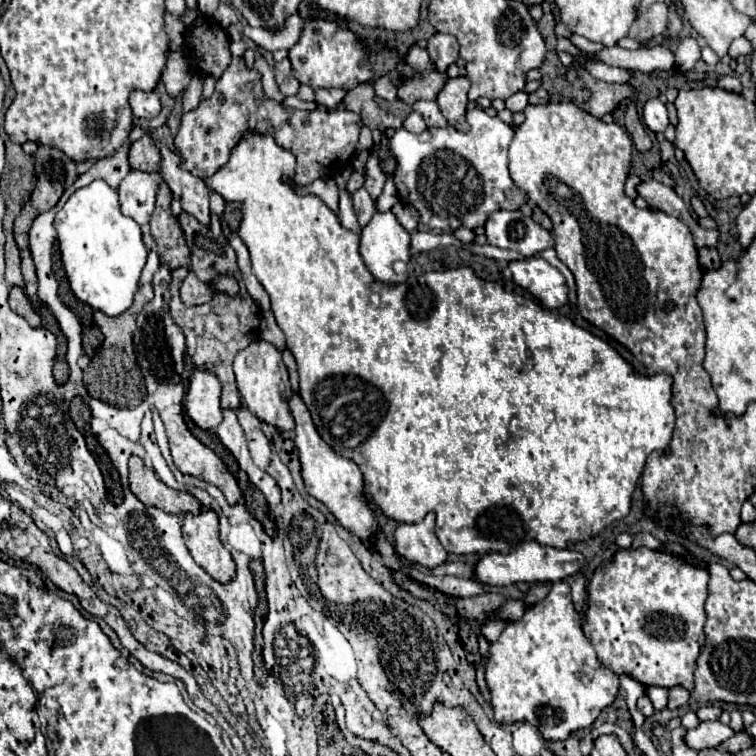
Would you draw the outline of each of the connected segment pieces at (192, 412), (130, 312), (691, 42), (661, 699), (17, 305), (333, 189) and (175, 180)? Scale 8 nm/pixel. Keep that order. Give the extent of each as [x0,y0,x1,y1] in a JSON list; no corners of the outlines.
[[186,368,222,430],[84,284,152,408],[676,38,700,68],[646,686,668,712],[10,286,40,328],[296,178,340,212],[158,142,210,228]]

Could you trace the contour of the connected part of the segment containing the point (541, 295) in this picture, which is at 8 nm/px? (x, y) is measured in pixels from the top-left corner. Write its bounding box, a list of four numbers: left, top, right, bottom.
[503,258,568,308]

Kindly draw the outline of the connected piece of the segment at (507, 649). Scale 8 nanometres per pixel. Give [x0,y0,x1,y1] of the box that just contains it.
[484,580,620,740]

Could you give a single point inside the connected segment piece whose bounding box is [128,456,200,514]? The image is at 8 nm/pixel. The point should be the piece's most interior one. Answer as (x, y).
(147, 488)

